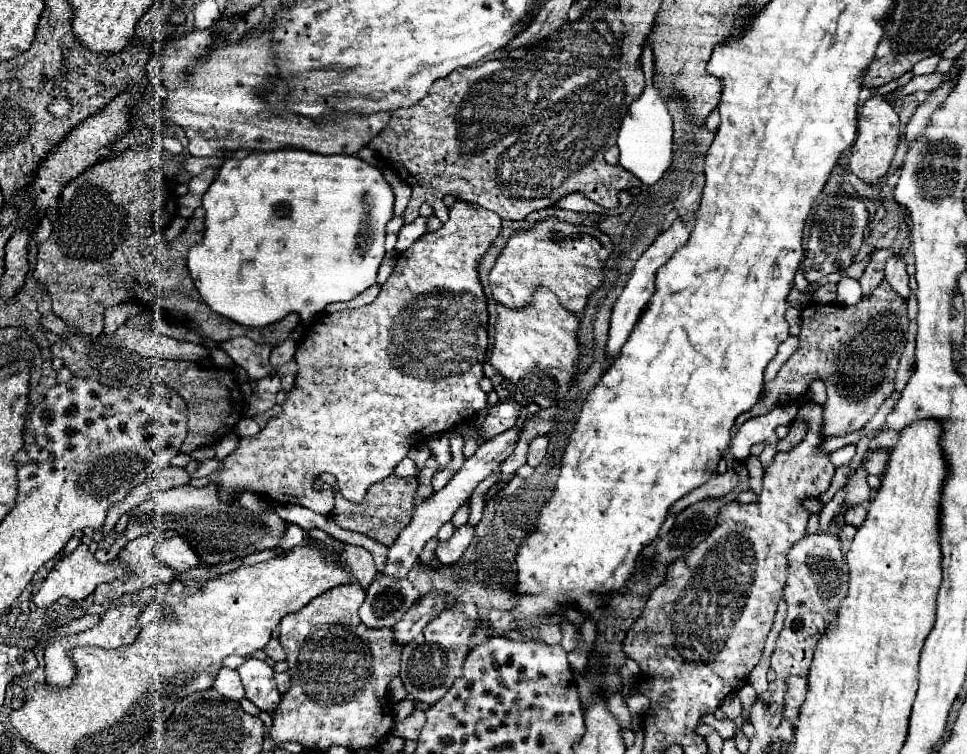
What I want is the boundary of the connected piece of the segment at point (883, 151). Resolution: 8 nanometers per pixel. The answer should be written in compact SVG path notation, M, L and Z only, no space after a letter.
M879 94L879 96L871 96L869 100L865 100L865 104L861 106L861 114L859 114L859 136L851 148L849 170L855 176L859 176L863 182L877 184L891 164L891 158L899 142L899 134L901 134L899 116L893 110L893 106L885 100L885 96Z

